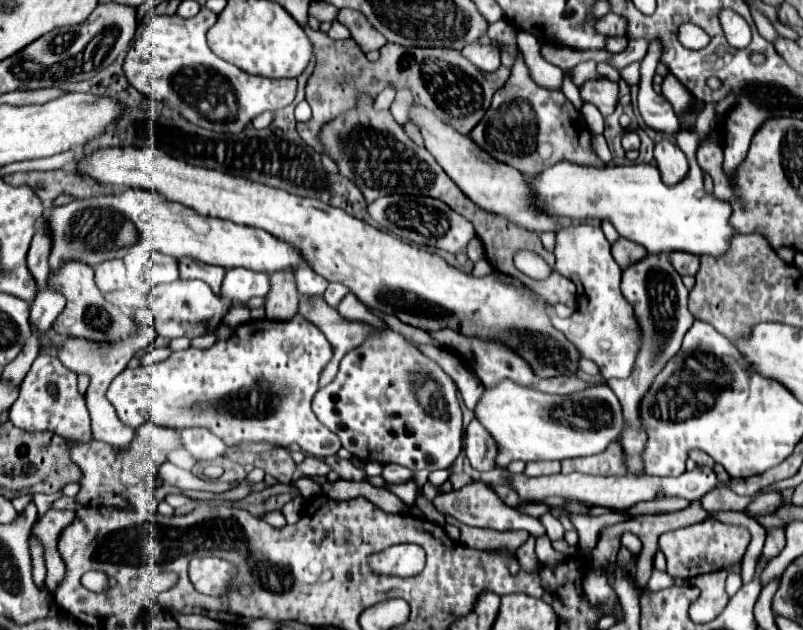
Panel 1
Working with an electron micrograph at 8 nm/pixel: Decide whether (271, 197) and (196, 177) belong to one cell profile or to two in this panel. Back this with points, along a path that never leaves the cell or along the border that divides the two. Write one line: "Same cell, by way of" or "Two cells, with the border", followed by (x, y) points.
Same cell, by way of (234, 183)

